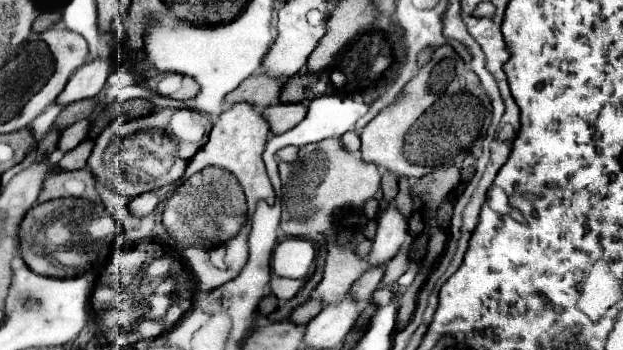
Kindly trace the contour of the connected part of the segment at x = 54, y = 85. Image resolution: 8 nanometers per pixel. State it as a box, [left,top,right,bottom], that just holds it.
[29,30,87,106]

